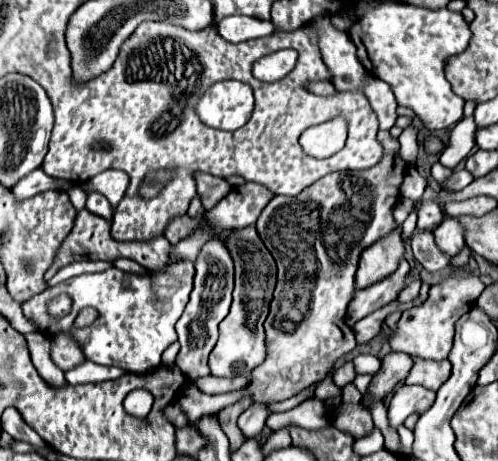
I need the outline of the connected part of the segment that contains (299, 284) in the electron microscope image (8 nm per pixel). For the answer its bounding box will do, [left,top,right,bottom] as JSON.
[178,131,406,423]

